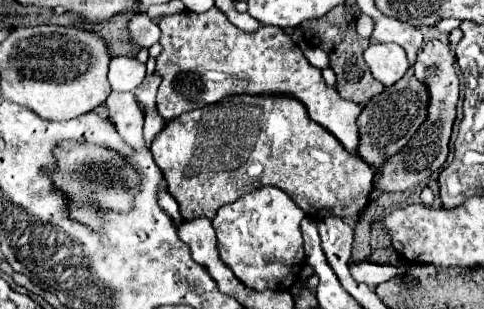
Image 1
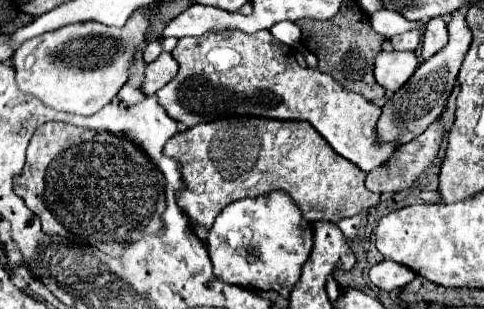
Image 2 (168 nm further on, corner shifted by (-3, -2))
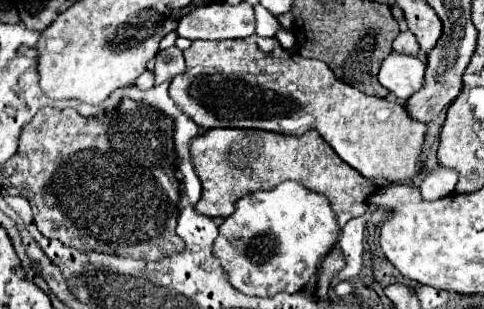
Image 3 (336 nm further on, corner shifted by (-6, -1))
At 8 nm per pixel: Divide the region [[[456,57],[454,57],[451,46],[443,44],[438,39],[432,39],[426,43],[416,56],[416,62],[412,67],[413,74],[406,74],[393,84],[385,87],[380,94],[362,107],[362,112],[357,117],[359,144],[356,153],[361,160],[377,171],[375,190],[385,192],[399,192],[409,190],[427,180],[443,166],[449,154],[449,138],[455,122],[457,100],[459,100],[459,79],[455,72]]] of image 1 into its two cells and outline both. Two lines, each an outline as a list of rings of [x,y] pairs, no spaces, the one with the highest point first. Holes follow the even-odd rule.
[[[432,39],[426,43],[416,56],[416,62],[412,67],[413,74],[419,82],[427,87],[429,96],[427,105],[427,116],[422,126],[419,127],[415,135],[396,156],[391,156],[385,161],[385,165],[377,172],[375,190],[385,190],[385,192],[399,192],[399,190],[409,190],[427,180],[443,166],[449,154],[449,138],[455,122],[457,100],[459,100],[459,79],[455,72],[456,57],[454,57],[451,46],[443,44],[438,39]]]
[[[414,74],[404,75],[392,87],[385,87],[380,94],[369,99],[356,121],[359,136],[356,153],[359,158],[379,172],[385,161],[396,156],[422,126],[427,116],[428,100],[427,87]]]

